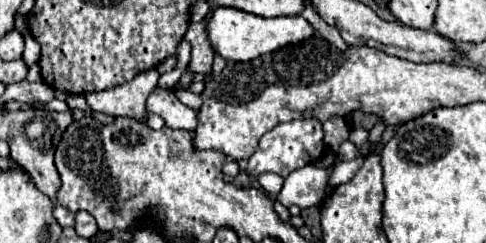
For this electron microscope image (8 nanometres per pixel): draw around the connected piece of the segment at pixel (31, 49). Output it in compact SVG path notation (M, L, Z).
M24 35L24 41L26 41L26 49L24 49L22 61L24 61L26 65L32 65L32 63L36 63L38 57L40 57L40 47L38 47L38 43L36 43L36 39L34 39L32 35Z

